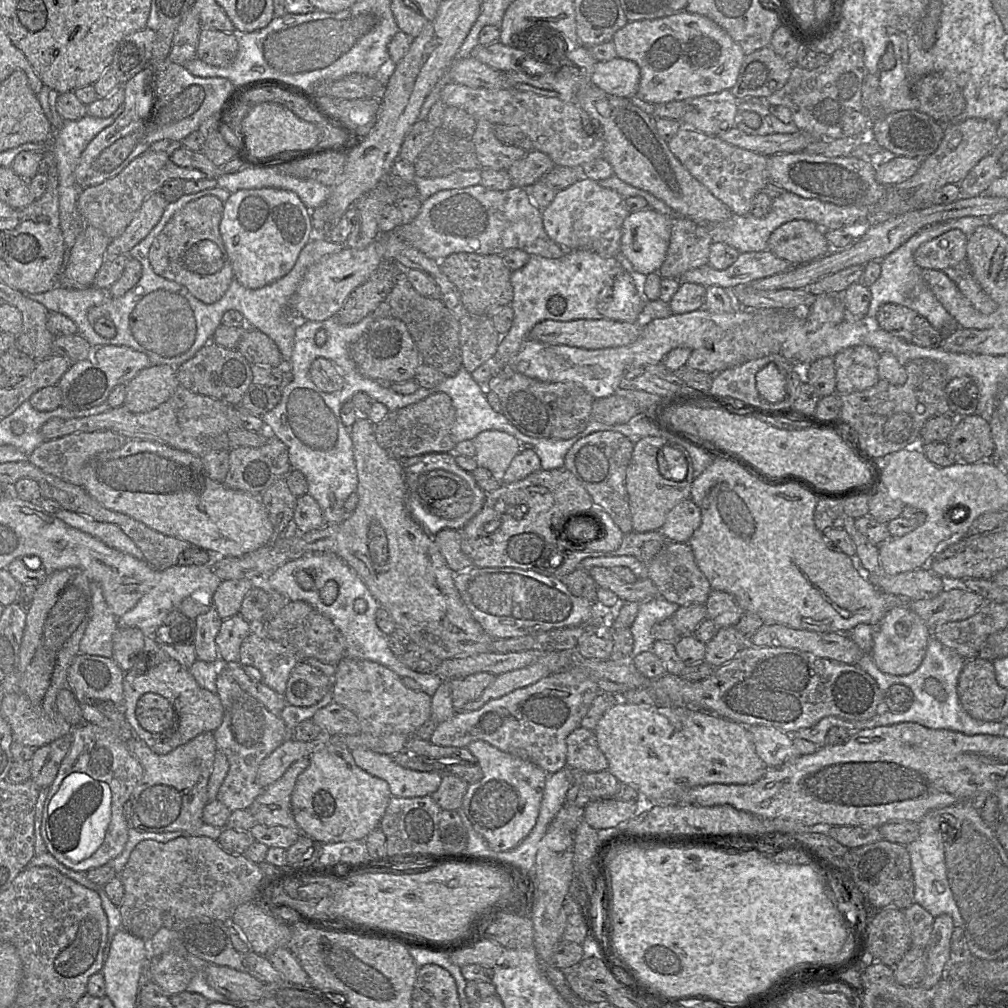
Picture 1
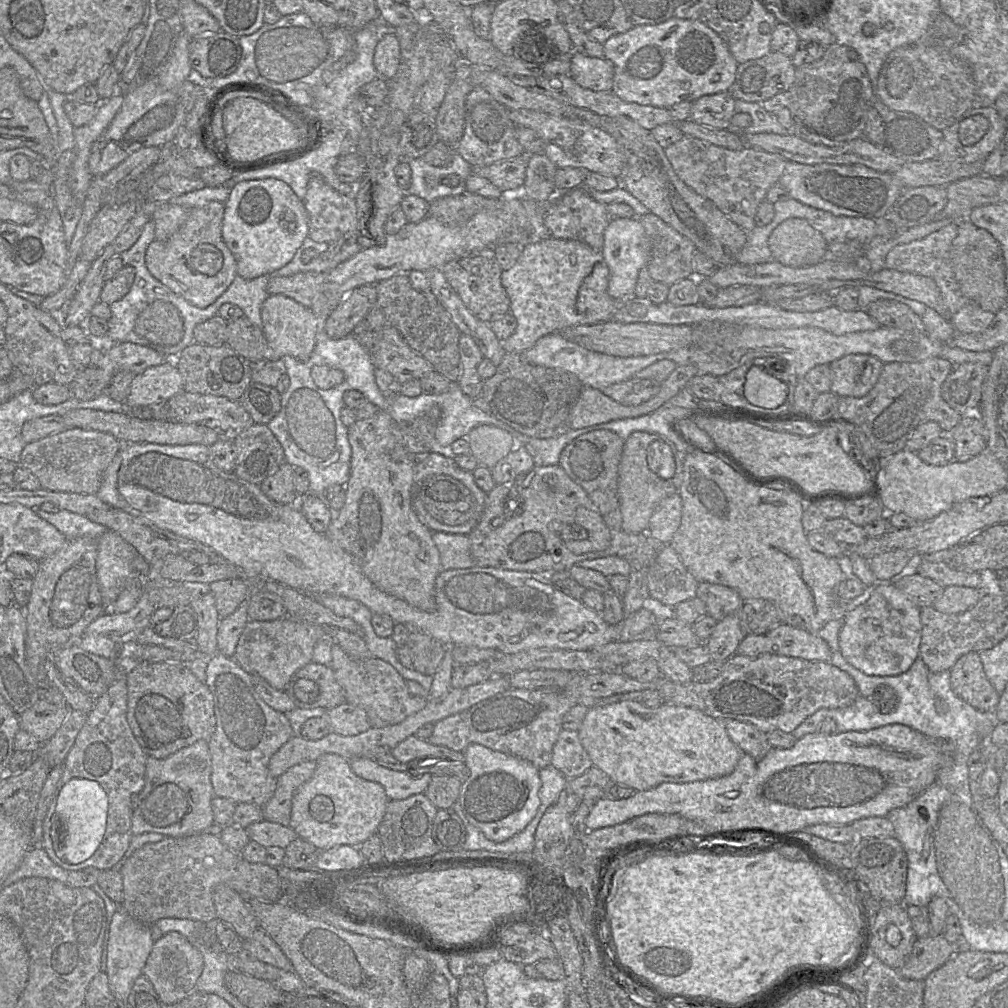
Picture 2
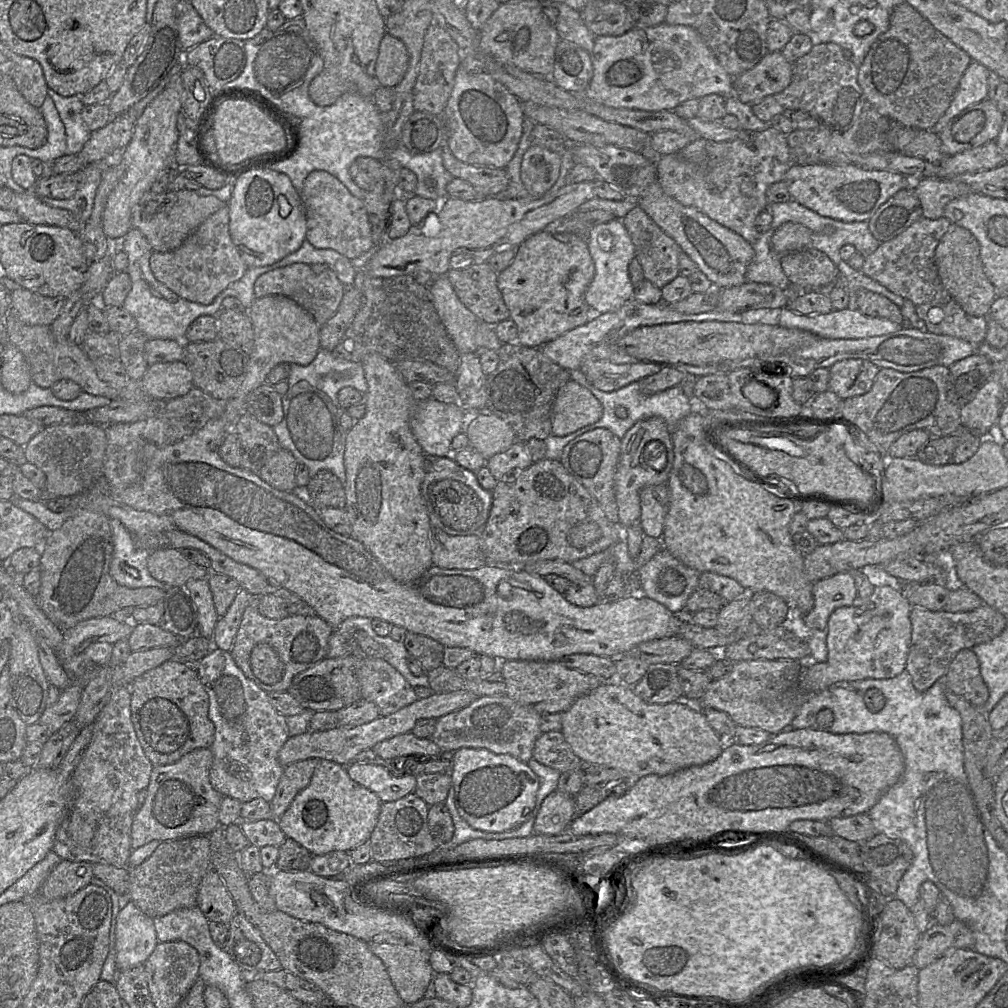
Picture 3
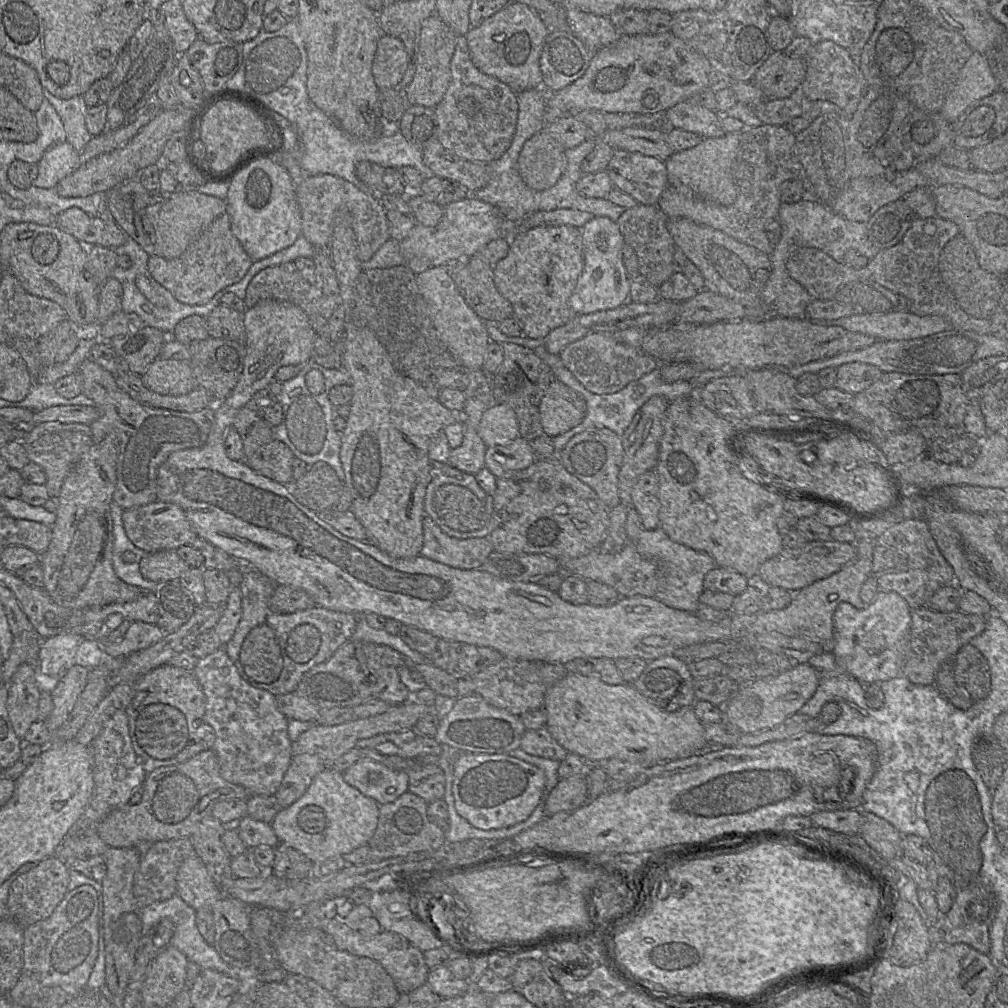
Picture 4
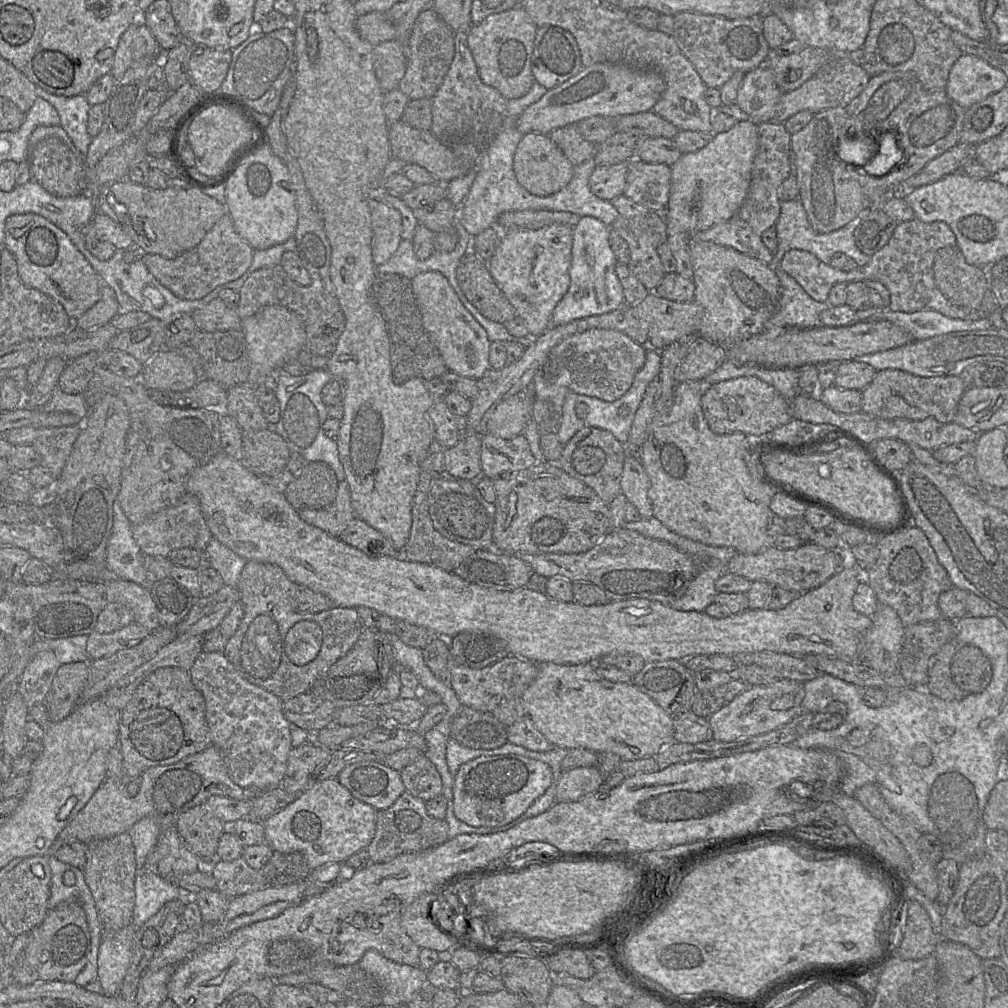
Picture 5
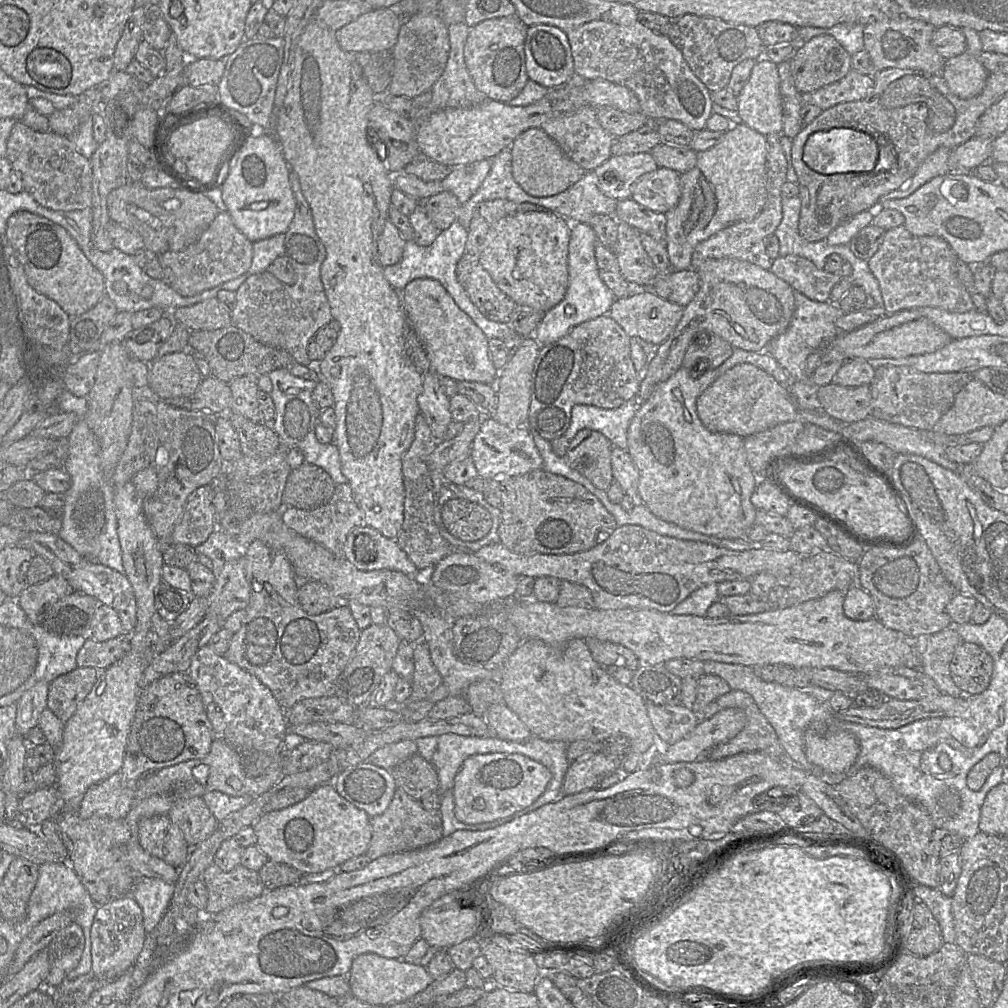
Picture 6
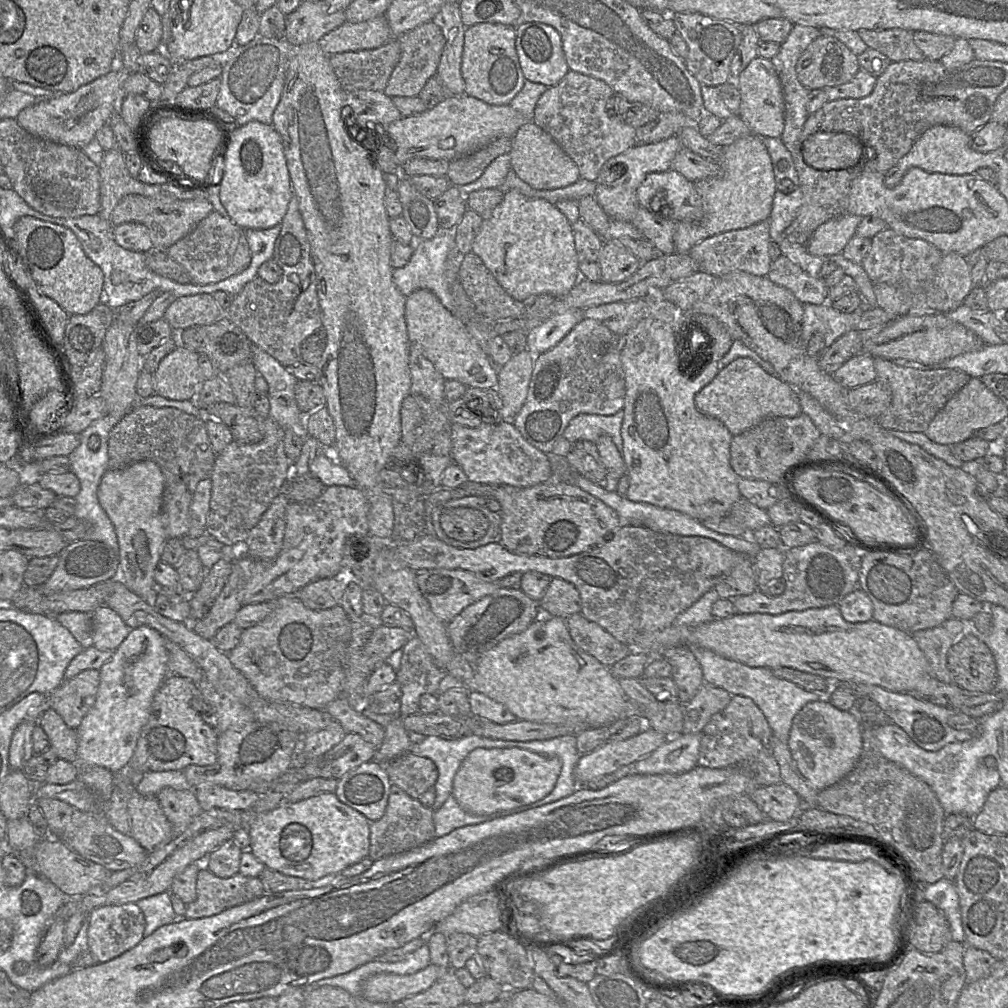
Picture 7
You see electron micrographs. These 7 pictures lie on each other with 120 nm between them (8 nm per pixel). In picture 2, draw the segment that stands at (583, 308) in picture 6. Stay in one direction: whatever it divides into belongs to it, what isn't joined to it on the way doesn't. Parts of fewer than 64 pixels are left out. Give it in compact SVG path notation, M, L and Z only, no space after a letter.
M637 217L613 219L604 231L604 243L600 250L602 262L609 269L608 293L616 300L634 295L640 270L646 267L651 253L651 241Z

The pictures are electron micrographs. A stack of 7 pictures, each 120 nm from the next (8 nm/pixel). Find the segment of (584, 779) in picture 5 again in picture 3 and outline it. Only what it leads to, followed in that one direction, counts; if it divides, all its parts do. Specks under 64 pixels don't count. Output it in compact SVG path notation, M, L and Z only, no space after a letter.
M555 790L542 802L535 818L533 834L559 835L567 830L574 818L574 797Z

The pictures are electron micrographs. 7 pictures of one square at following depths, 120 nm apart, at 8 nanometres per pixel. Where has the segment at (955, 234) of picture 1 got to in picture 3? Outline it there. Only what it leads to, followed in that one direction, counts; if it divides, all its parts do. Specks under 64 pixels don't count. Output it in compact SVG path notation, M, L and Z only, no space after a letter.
M922 217L895 239L881 243L865 258L861 272L890 292L910 300L928 332L956 337L979 346L985 341L988 318L971 316L962 309L942 285L935 264L936 248L950 224L945 217L936 220Z

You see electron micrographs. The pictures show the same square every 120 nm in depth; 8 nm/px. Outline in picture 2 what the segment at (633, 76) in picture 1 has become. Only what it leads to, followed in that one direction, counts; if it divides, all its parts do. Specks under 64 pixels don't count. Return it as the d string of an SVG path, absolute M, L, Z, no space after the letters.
M573 52L570 76L577 84L594 92L611 91L613 87L614 65L603 58L594 58Z

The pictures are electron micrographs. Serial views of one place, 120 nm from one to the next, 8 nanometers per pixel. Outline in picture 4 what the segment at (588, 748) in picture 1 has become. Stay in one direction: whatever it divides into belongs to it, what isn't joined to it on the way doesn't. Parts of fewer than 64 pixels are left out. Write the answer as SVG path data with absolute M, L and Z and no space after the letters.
M545 726L536 730L527 730L519 748L532 756L559 762L568 755L568 752L556 742Z

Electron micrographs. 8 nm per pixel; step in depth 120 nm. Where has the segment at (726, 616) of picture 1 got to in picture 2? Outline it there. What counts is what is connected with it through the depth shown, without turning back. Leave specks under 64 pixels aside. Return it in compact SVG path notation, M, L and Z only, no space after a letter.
M708 582L698 584L697 596L706 604L707 614L718 622L738 612L745 602L736 590Z

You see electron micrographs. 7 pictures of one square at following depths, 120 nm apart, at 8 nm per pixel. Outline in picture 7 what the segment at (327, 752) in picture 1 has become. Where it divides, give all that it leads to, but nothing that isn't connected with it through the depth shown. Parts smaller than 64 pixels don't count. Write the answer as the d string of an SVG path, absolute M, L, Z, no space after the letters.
M334 792L322 793L298 802L284 801L275 809L260 814L249 824L249 851L269 869L307 881L316 881L329 874L339 874L369 855L370 823L363 814L342 803Z

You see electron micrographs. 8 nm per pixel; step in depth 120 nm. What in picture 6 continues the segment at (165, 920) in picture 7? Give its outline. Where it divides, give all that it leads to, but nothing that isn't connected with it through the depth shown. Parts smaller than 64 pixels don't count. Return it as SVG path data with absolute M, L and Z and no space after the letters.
M137 877L130 896L138 903L143 914L143 926L149 935L159 923L174 893L174 883L159 878Z

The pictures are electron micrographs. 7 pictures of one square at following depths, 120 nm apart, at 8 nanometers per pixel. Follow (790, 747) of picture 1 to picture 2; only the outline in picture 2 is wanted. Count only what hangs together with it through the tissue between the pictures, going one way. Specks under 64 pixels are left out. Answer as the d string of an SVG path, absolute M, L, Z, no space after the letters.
M735 719L719 720L724 725L728 736L744 753L756 759L764 757L772 748L765 732L752 724Z

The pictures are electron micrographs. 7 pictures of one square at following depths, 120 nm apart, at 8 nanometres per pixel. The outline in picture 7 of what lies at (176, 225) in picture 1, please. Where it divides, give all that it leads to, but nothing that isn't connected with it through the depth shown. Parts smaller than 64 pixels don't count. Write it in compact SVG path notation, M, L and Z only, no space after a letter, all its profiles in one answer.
M215 211L165 251L188 272L191 283L199 285L215 284L241 273L249 267L252 258L245 230Z

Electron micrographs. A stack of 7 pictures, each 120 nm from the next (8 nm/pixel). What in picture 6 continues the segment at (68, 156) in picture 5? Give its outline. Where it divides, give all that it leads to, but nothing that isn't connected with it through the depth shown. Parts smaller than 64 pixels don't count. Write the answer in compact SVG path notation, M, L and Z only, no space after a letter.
M21 120L14 124L7 139L6 159L21 174L23 190L40 205L57 211L82 210L92 205L90 160L77 152L69 137L52 131L35 131Z

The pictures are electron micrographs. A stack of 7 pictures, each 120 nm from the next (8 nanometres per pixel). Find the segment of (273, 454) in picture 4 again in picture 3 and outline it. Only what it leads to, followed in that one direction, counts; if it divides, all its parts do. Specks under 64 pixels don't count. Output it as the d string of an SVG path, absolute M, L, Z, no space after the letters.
M280 448L258 472L258 476L279 491L293 492L296 488L295 466L292 454Z

